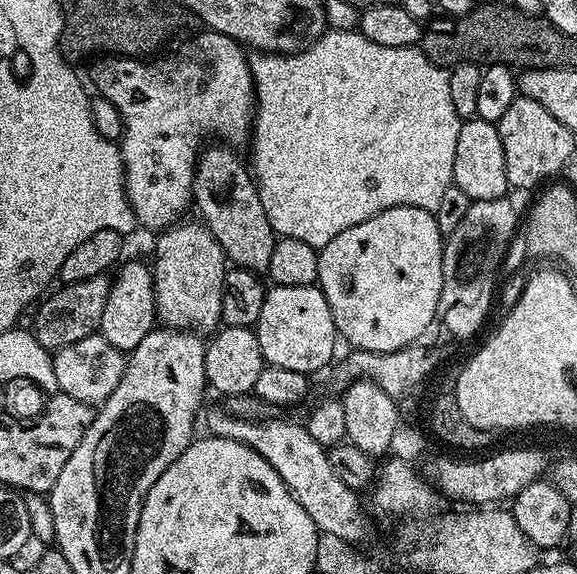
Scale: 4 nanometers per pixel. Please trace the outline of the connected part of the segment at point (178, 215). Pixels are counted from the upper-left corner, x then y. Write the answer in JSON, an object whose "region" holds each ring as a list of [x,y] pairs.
{"region":[[[203,30],[200,36],[195,36],[180,52],[175,52],[172,56],[160,55],[158,58],[120,58],[118,56],[108,55],[106,58],[99,58],[91,68],[91,80],[95,83],[95,92],[113,102],[123,119],[123,134],[121,137],[121,151],[123,153],[123,185],[127,187],[127,200],[131,204],[131,209],[135,215],[136,221],[147,228],[162,230],[170,228],[172,224],[184,219],[183,211],[192,207],[191,187],[195,177],[195,161],[199,158],[202,142],[206,136],[216,136],[216,141],[222,142],[227,146],[236,146],[235,144],[246,145],[253,132],[253,117],[255,114],[255,79],[251,77],[251,66],[248,53],[244,45],[239,44],[233,38],[229,38],[220,32]]]}

